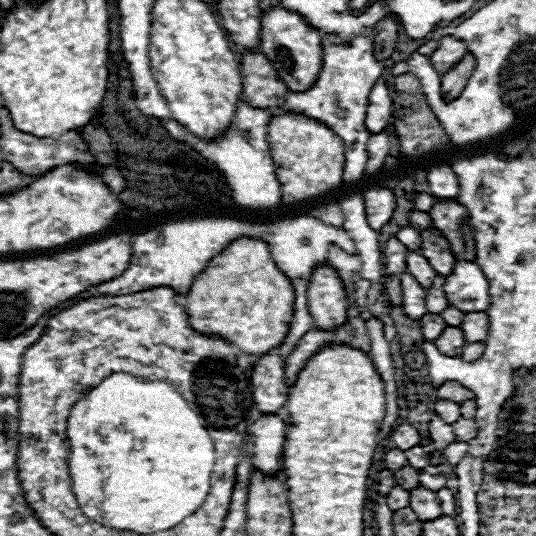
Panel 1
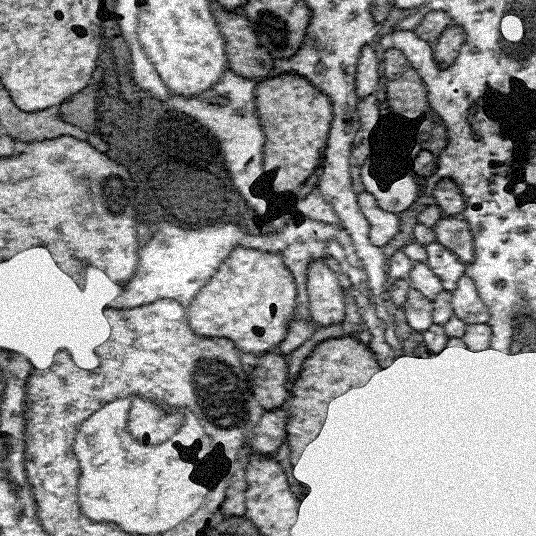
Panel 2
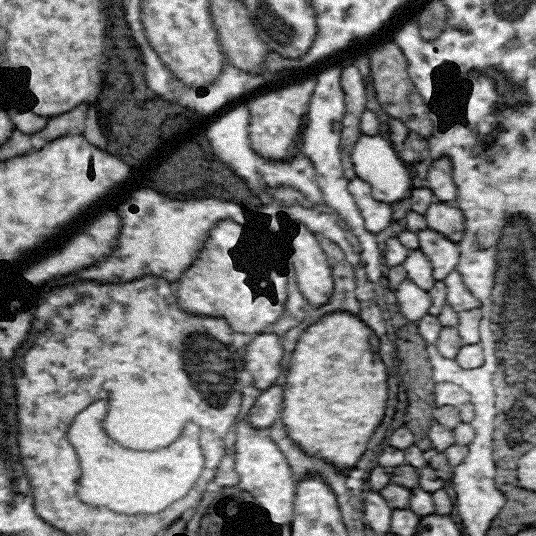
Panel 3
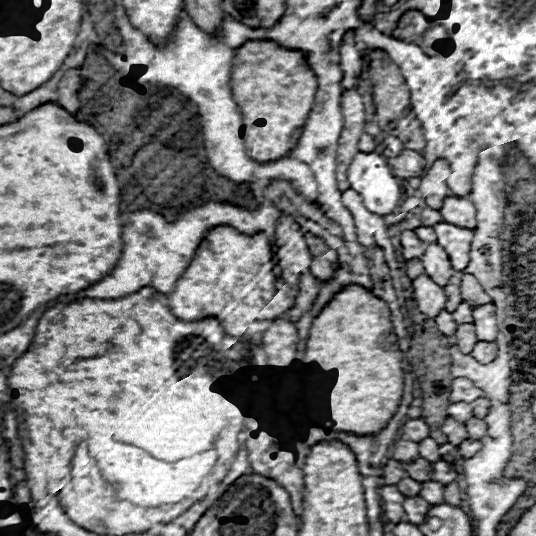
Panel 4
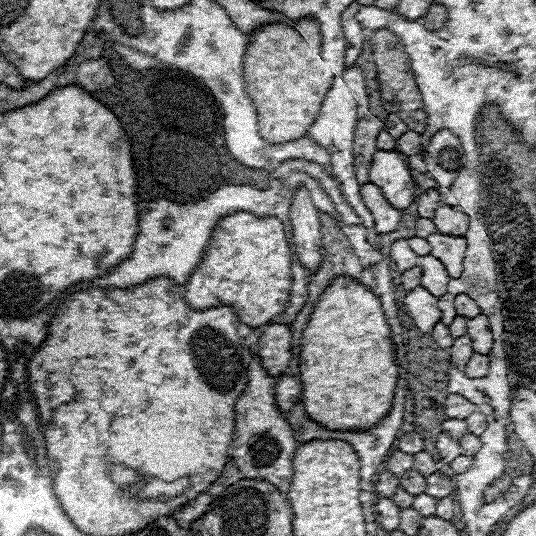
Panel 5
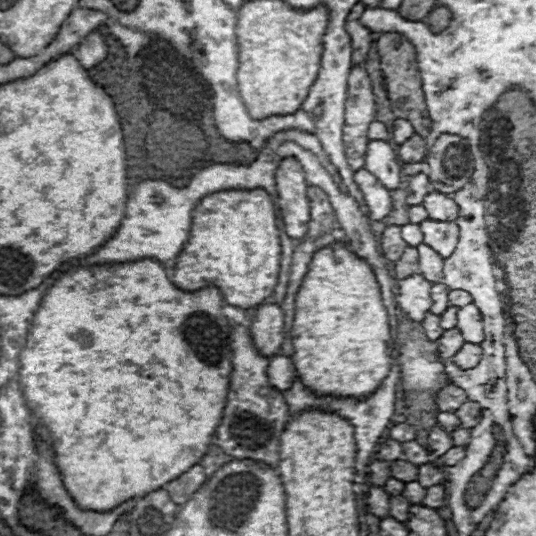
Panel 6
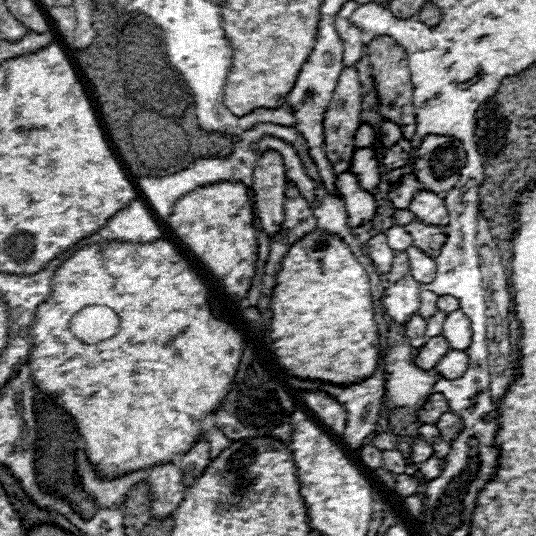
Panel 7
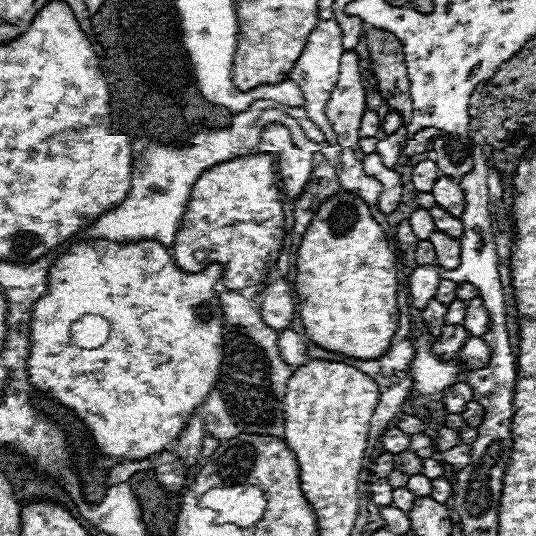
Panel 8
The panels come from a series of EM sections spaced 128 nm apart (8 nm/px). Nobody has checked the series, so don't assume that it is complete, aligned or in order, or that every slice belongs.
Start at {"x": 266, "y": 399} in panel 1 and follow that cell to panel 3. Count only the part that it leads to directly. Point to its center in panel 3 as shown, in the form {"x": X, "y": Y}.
{"x": 264, "y": 357}

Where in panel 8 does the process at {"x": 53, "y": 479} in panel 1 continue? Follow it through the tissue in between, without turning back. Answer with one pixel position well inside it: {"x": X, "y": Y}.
{"x": 165, "y": 351}

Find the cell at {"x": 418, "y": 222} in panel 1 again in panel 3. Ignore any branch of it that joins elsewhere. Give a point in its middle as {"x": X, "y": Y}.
{"x": 416, "y": 223}

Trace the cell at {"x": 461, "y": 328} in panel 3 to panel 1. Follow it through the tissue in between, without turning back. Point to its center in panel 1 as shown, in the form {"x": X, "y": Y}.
{"x": 475, "y": 327}

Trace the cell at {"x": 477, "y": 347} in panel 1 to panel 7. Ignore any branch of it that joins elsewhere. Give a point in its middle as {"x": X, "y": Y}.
{"x": 454, "y": 364}

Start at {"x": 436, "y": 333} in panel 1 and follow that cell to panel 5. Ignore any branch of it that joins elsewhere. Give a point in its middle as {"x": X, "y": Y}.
{"x": 440, "y": 334}

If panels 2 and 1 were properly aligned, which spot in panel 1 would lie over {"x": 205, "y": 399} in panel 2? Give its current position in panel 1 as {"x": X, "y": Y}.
{"x": 201, "y": 388}

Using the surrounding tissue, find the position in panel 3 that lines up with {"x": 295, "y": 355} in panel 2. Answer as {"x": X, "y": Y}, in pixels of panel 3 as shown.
{"x": 291, "y": 349}

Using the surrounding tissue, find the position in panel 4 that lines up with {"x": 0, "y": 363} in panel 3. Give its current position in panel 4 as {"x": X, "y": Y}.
{"x": 0, "y": 388}

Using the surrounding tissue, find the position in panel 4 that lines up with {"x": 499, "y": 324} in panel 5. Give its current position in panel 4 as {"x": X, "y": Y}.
{"x": 504, "y": 308}

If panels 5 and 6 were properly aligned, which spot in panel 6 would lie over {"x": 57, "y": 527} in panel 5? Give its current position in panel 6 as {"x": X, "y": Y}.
{"x": 50, "y": 519}

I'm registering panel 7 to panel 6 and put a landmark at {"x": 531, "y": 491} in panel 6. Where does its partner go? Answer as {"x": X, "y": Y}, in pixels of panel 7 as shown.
{"x": 513, "y": 504}

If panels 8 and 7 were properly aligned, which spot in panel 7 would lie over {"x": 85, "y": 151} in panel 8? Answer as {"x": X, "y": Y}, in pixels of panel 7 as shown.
{"x": 89, "y": 142}

